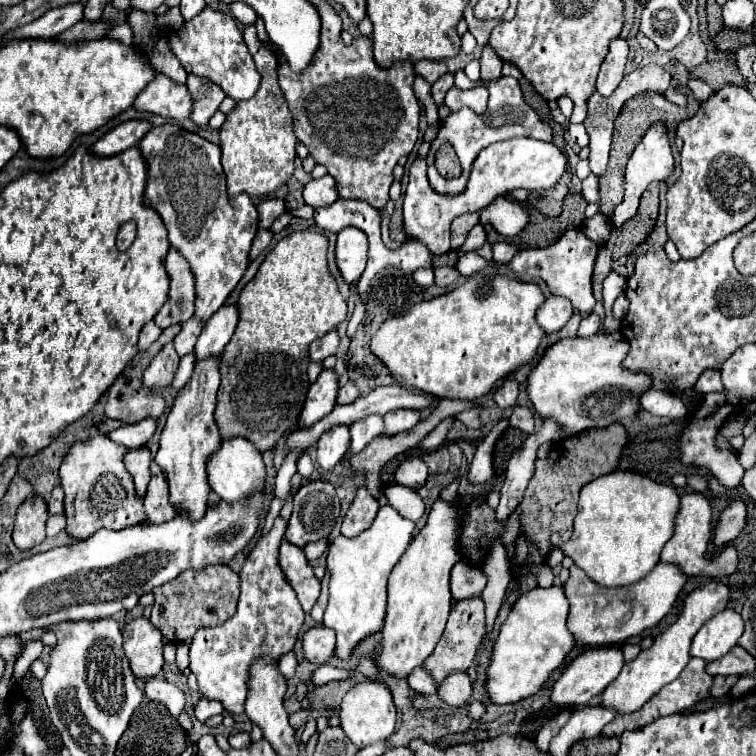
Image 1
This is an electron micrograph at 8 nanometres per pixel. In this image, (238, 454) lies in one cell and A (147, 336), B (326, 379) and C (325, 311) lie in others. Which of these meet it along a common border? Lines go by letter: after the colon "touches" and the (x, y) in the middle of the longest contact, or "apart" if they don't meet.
A: apart
B: apart
C: touches (247, 439)

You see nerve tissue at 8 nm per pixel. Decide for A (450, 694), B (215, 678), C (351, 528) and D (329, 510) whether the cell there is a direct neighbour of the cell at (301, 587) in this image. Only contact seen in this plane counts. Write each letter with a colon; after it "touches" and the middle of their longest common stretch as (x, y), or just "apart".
A: apart
B: touches (288, 581)
C: apart
D: touches (292, 544)

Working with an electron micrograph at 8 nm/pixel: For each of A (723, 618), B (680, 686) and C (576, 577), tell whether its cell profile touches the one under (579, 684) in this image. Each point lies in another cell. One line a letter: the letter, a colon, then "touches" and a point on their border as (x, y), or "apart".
A: apart
B: apart
C: touches (605, 645)

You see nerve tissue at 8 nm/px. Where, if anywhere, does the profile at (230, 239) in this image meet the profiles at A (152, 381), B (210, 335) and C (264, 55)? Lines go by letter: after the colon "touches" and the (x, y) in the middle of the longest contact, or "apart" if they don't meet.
A: touches (175, 349)
B: touches (204, 325)
C: touches (226, 179)

